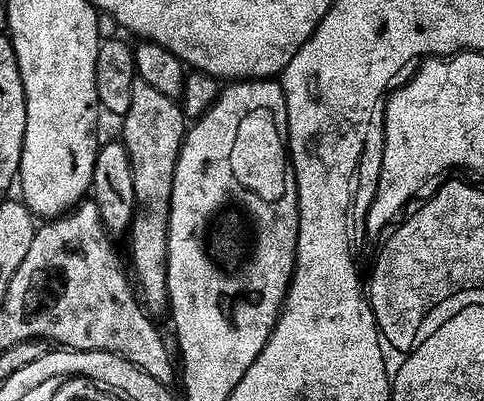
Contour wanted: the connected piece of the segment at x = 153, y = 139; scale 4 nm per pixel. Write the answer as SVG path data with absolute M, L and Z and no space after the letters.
M137 77L132 83L129 109L122 115L121 123L123 123L121 141L129 153L133 189L138 206L141 208L136 210L129 228L129 240L131 239L129 267L146 310L156 313L155 311L161 310L162 307L164 310L168 302L167 213L171 206L173 173L177 169L177 157L185 134L185 116L182 106L176 100L165 97L165 93L157 93L153 85Z

